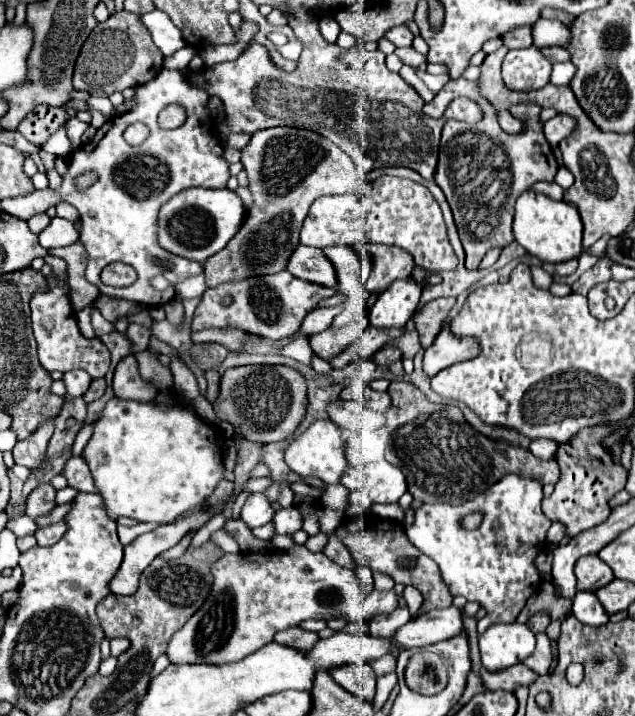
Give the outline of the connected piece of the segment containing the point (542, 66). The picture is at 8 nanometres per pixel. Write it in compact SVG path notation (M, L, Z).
M534 46L510 50L502 64L502 78L514 90L538 90L550 84L552 64Z

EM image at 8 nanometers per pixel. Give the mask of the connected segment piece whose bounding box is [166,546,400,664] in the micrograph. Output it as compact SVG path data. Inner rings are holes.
M292 546L280 554L226 554L218 562L212 564L212 592L204 606L190 618L190 622L180 628L166 650L166 656L172 664L230 664L244 660L258 648L272 642L274 634L282 628L292 628L308 618L318 620L332 620L332 618L346 618L348 622L366 622L370 624L372 618L390 614L400 606L400 598L394 590L380 592L372 590L370 594L362 594L360 580L354 570L342 568L334 564L322 552L310 552L304 546Z

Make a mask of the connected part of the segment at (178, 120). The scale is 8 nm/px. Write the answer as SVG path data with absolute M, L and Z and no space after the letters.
M176 104L168 106L168 108L160 114L160 126L166 128L166 130L178 128L184 120L186 120L186 112L184 112L184 108L180 108L180 106L176 106Z

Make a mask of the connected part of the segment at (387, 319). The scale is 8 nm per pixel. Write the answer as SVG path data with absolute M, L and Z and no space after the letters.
M412 278L396 280L370 308L370 326L378 330L402 328L416 310L420 294L422 288Z

